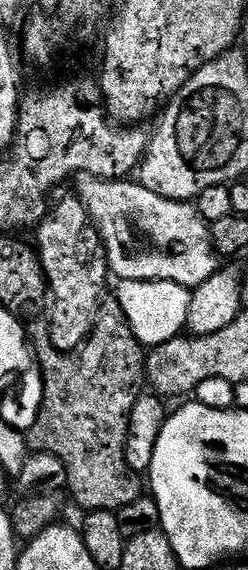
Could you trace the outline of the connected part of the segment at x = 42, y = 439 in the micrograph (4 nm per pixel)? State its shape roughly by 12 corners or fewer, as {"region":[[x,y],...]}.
{"region":[[119,300],[85,343],[35,358],[28,449],[59,456],[82,511],[140,500],[127,464],[147,350]]}

